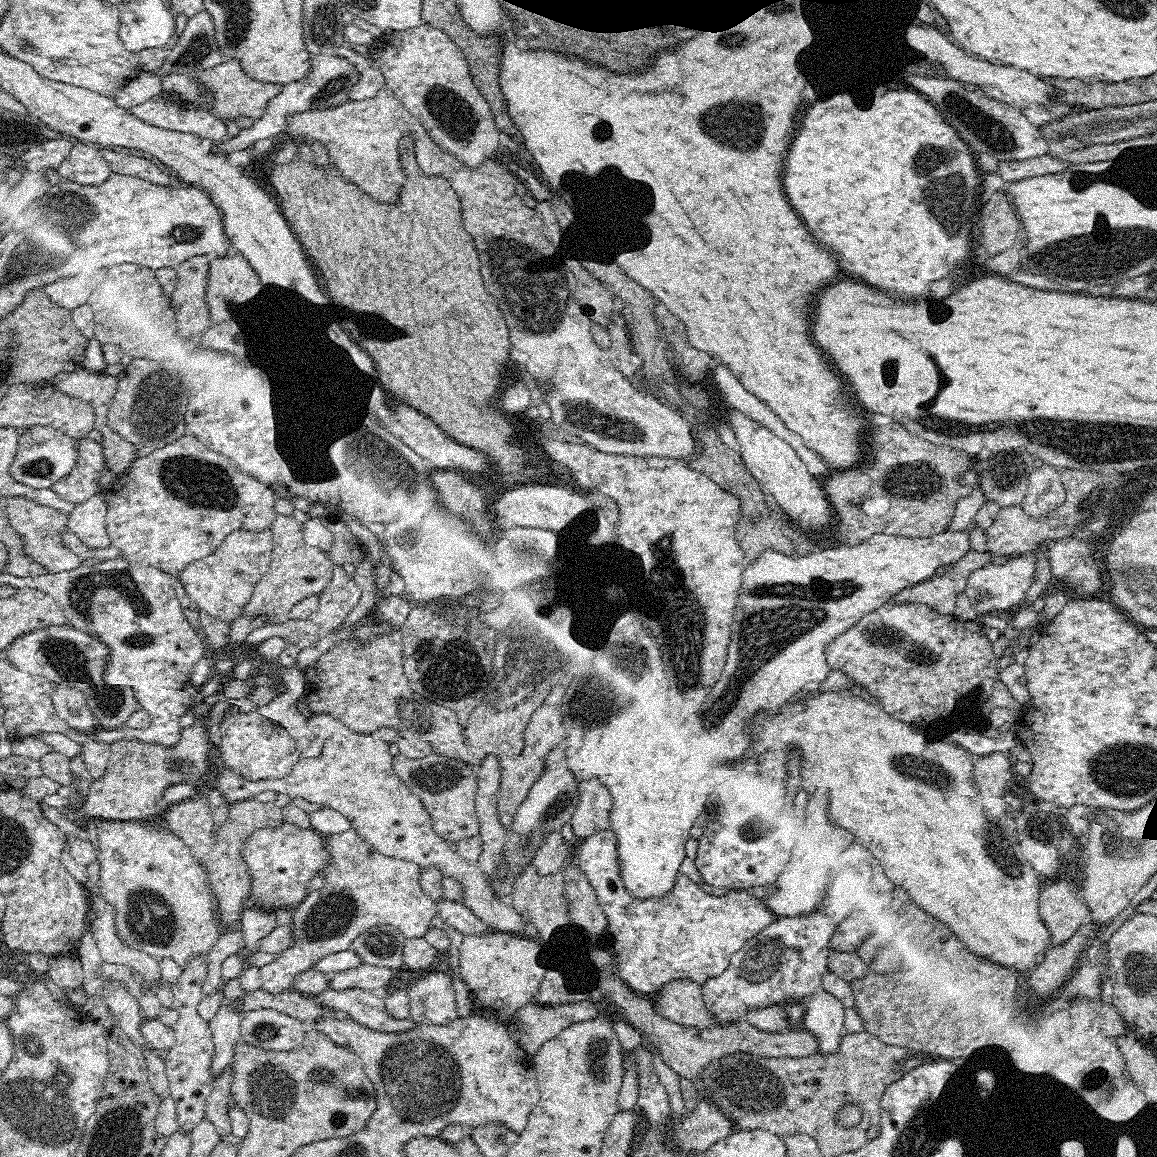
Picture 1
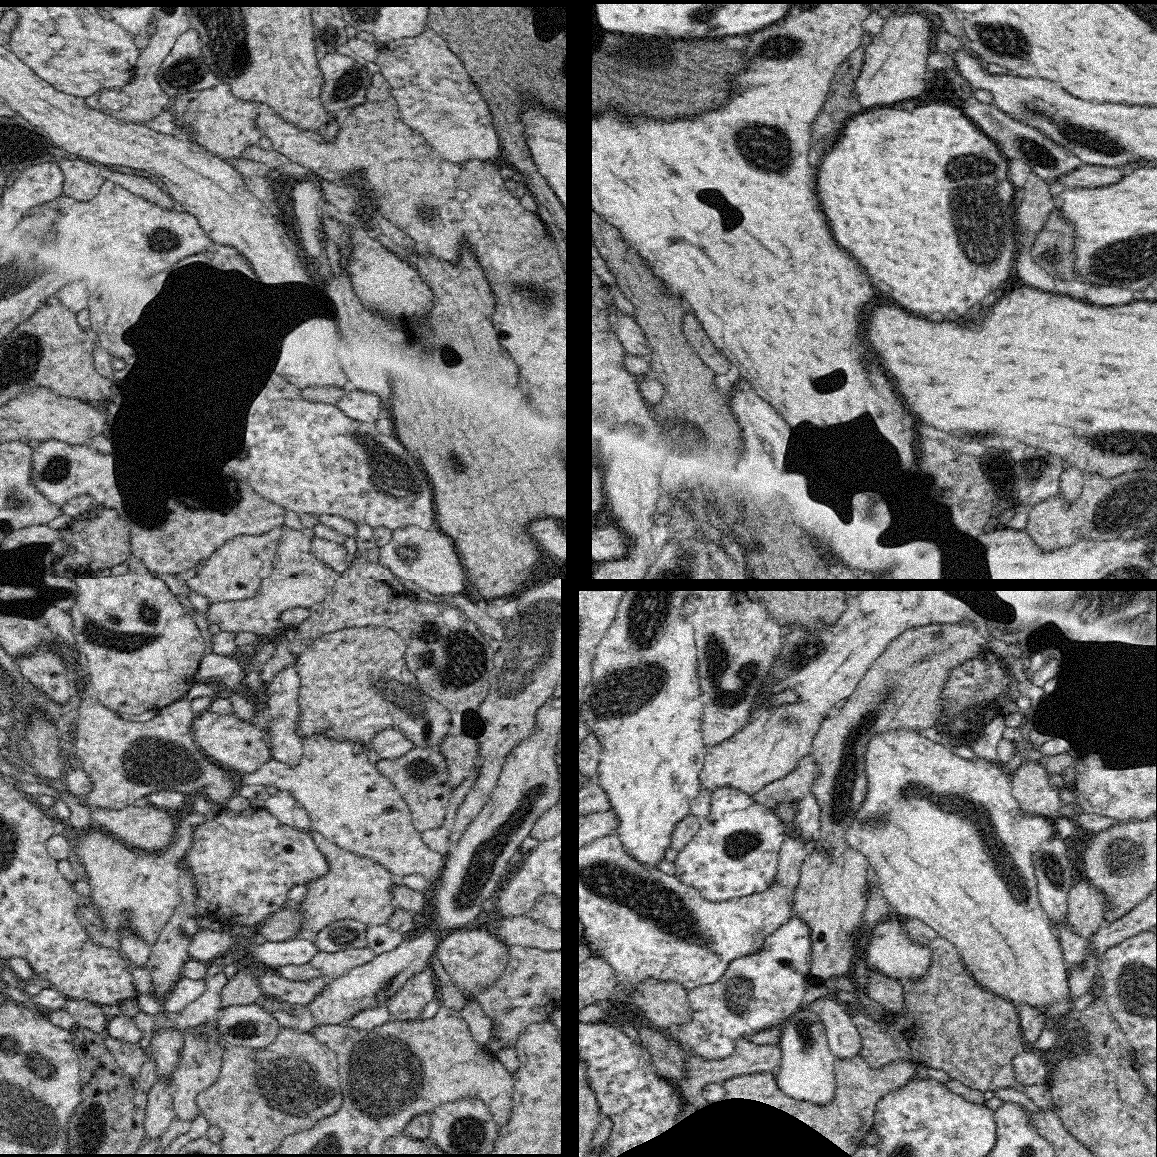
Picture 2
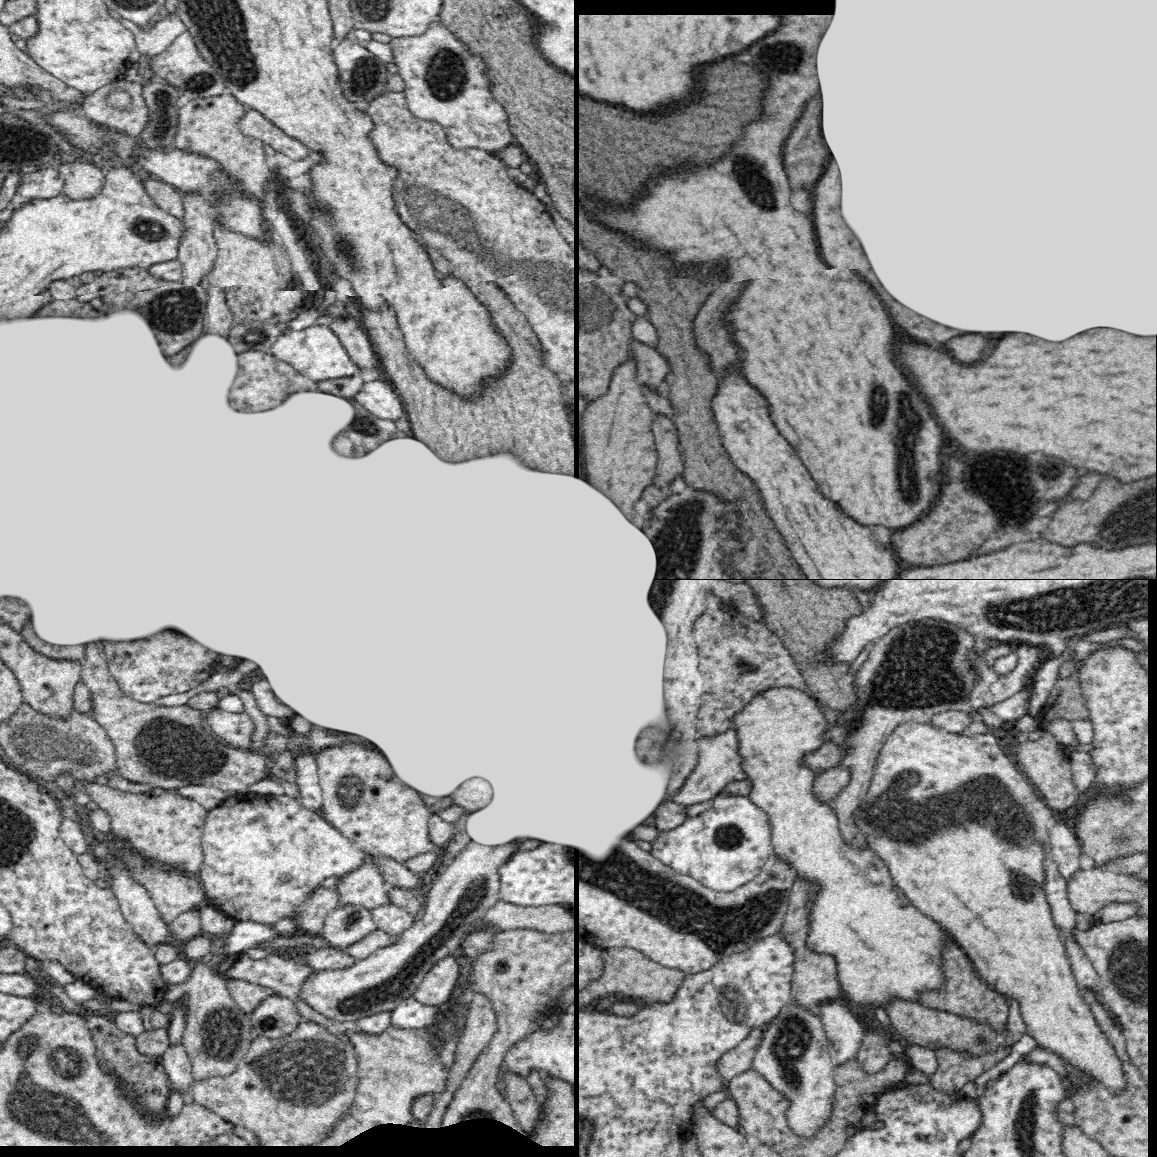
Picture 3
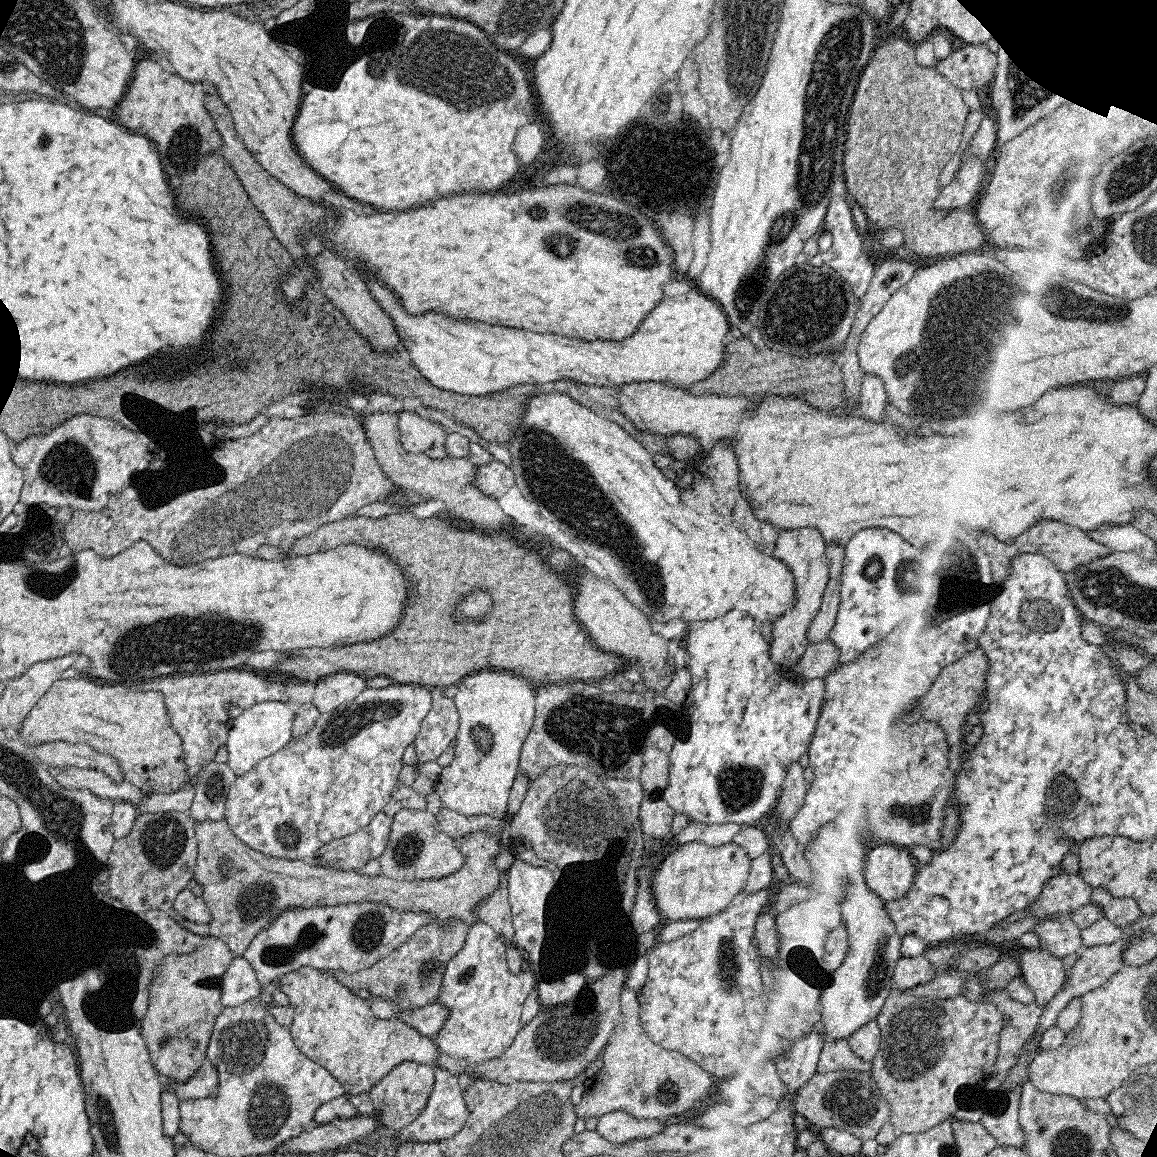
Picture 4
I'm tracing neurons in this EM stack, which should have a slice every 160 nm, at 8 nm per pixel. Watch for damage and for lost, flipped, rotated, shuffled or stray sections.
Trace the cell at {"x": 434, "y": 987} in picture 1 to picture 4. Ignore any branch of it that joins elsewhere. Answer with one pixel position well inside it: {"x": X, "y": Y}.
{"x": 890, "y": 871}

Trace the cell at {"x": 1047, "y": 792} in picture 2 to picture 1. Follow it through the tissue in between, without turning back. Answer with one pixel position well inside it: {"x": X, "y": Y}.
{"x": 992, "y": 776}

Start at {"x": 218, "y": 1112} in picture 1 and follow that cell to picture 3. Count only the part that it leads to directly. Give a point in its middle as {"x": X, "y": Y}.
{"x": 218, "y": 1034}

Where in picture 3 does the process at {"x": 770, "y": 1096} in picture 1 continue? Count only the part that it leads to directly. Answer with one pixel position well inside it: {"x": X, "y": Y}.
{"x": 763, "y": 1112}

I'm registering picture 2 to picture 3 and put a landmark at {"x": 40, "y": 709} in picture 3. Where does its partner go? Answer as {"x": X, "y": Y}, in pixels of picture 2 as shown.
{"x": 26, "y": 721}

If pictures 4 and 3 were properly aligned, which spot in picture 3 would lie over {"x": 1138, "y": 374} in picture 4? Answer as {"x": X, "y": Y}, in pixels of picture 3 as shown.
{"x": 998, "y": 998}

